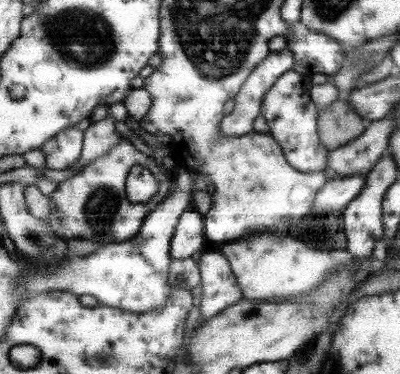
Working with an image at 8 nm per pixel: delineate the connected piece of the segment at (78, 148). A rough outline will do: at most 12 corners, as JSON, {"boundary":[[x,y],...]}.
{"boundary":[[84,131],[59,133],[43,150],[47,167],[71,168],[84,151]]}

